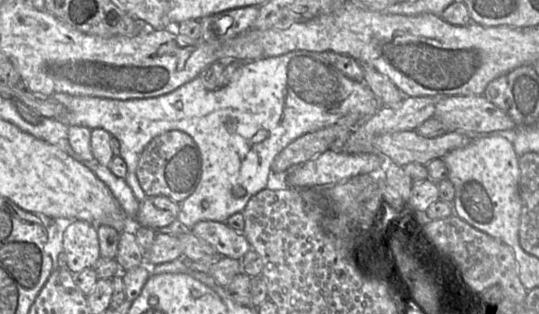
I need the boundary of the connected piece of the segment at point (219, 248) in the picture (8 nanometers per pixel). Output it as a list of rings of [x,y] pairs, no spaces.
[[[201,221],[192,227],[191,233],[213,246],[220,255],[234,260],[241,260],[251,250],[243,233],[234,231],[226,223]]]

